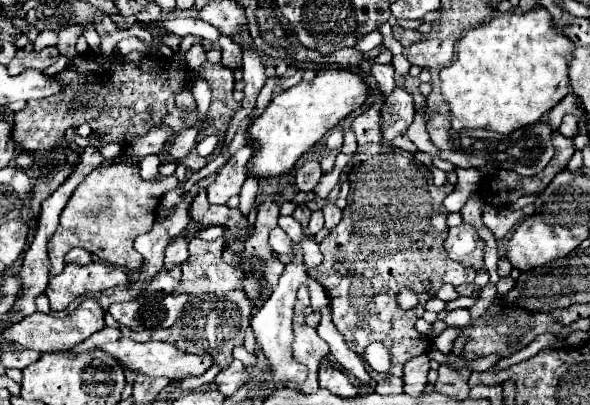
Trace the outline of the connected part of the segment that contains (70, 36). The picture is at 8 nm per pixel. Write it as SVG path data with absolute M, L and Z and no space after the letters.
M69 25L58 32L58 50L67 58L77 57L75 45L77 38L82 35L83 28L80 25Z

